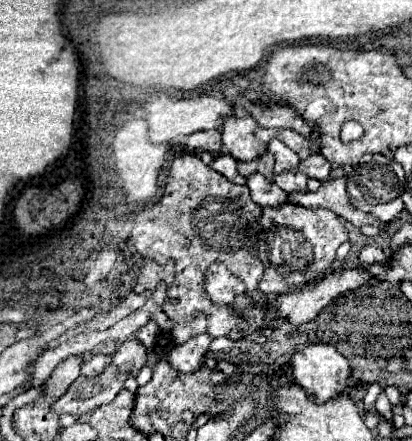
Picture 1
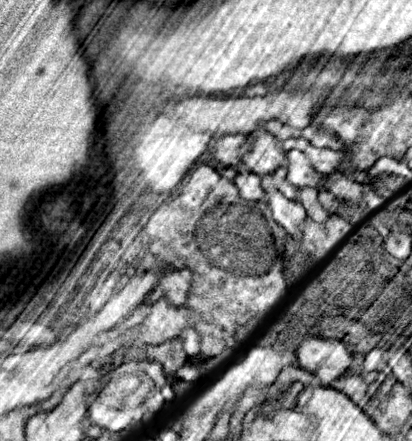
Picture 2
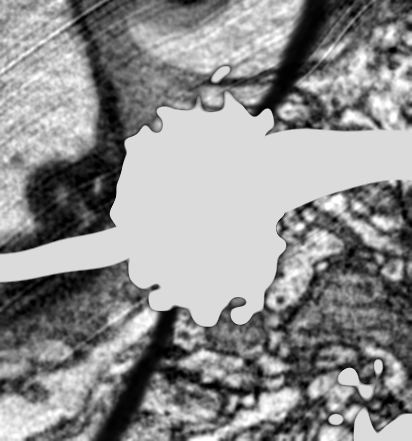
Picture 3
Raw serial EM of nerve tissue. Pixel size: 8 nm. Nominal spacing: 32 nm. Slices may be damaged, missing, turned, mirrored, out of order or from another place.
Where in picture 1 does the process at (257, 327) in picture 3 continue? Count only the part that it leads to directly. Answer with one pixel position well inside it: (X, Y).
(204, 219)

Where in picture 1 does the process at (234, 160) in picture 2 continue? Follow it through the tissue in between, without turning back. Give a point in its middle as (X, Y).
(210, 141)

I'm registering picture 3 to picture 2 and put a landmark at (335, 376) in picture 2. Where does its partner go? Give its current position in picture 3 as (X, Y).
(340, 408)

